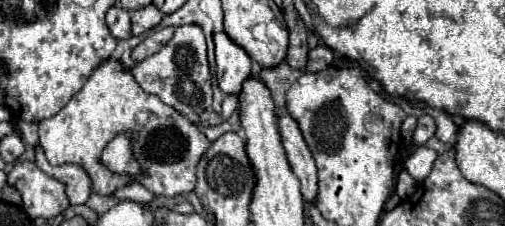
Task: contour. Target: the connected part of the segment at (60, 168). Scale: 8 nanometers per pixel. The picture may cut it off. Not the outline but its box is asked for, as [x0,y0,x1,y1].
[34,145,92,205]

